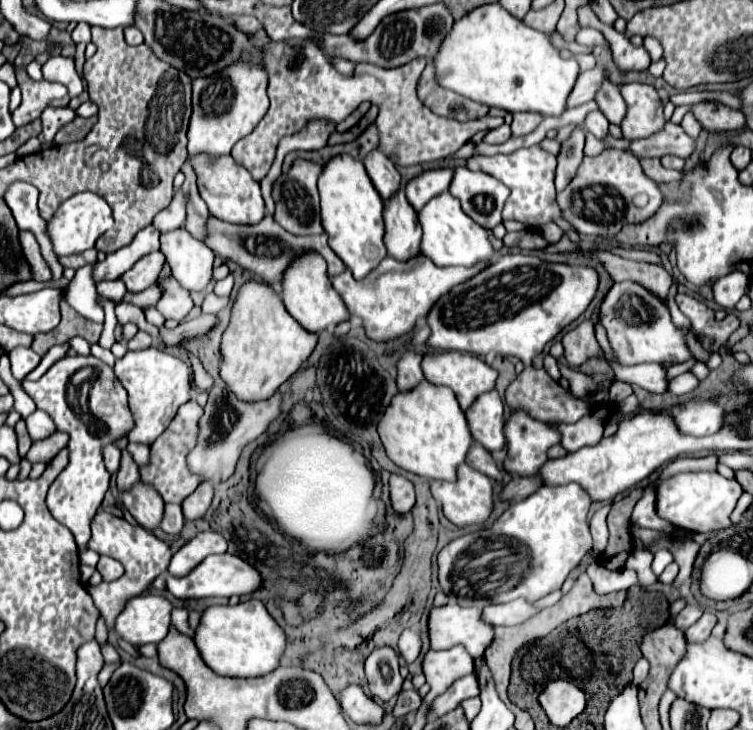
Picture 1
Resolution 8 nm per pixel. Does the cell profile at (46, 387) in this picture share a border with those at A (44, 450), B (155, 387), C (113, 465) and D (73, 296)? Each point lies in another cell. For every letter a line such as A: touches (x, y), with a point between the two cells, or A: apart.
A: touches (66, 435)
B: touches (127, 399)
C: touches (103, 458)
D: apart

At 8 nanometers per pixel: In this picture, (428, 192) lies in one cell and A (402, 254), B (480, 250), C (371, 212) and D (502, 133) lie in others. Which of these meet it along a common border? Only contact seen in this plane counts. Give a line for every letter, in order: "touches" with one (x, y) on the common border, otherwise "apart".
A: touches (409, 201)
B: touches (433, 199)
C: apart
D: apart

